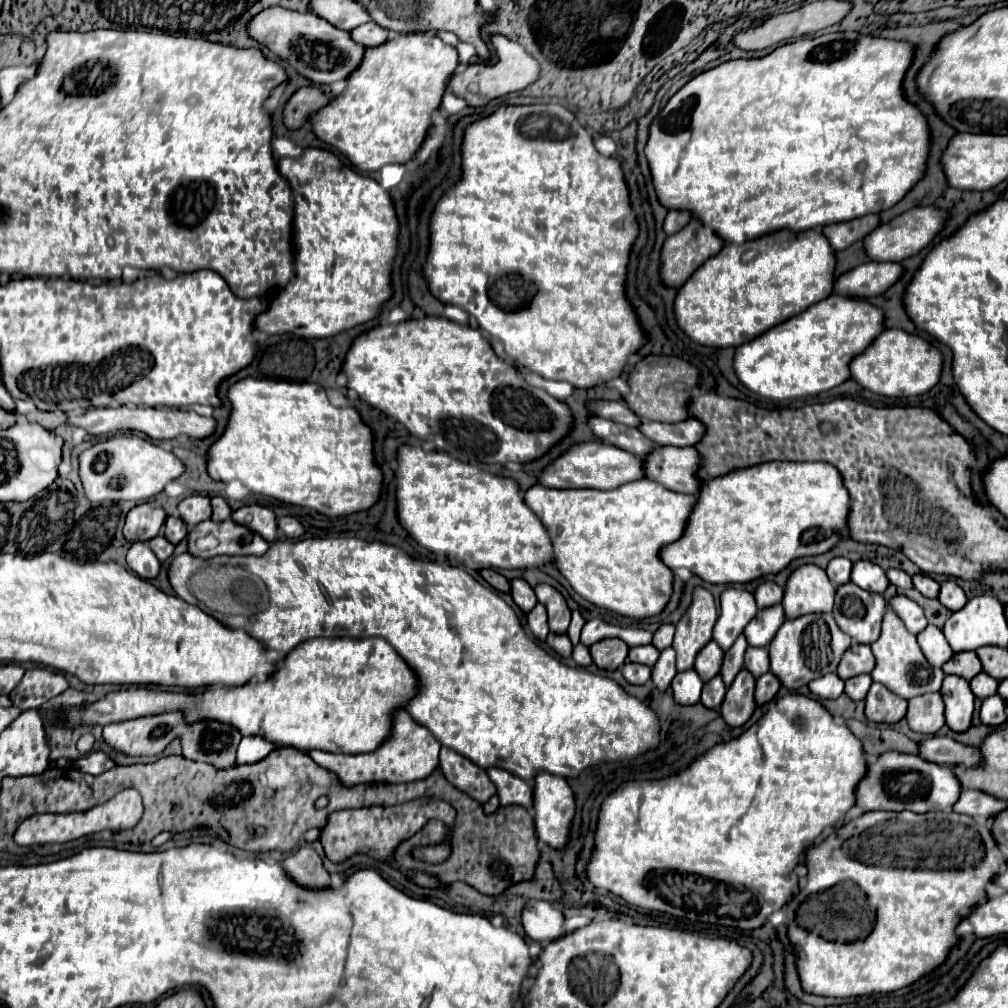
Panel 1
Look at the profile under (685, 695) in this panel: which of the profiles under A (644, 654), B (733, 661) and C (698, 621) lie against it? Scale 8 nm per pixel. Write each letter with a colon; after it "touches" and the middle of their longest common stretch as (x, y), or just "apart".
A: apart
B: apart
C: touches (685, 670)

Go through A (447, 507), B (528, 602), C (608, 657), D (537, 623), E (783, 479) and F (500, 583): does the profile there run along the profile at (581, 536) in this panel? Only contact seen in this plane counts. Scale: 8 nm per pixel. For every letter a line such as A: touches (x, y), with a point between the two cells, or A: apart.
A: touches (542, 525)
B: apart
C: apart
D: apart
E: touches (679, 537)
F: apart

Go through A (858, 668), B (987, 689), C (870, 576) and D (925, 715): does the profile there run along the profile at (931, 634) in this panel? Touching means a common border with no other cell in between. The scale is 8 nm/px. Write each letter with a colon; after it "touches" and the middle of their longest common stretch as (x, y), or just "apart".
A: apart
B: apart
C: apart
D: apart

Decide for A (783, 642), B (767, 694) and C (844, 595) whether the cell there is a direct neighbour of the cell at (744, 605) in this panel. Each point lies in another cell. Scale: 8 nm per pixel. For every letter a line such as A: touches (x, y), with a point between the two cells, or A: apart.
A: apart
B: apart
C: apart

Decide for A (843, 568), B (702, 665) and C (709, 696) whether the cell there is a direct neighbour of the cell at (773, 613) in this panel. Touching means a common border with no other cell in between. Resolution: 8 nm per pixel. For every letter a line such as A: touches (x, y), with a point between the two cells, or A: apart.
A: apart
B: apart
C: apart

